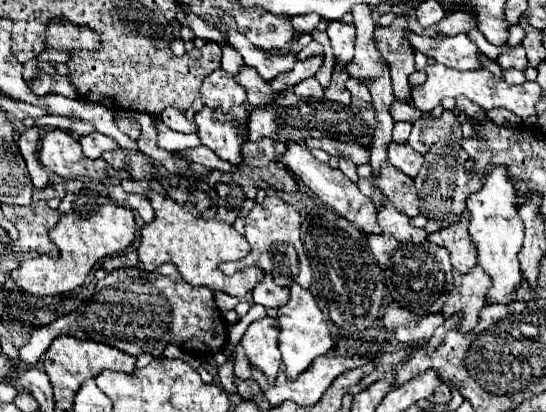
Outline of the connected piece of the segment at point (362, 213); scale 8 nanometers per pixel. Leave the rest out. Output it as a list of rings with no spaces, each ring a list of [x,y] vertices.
[[[286,141],[286,153],[278,161],[286,169],[290,169],[296,177],[300,177],[304,181],[304,185],[308,185],[328,207],[332,207],[344,219],[358,225],[366,233],[380,233],[382,231],[378,221],[376,221],[376,207],[374,207],[372,199],[364,197],[360,193],[360,189],[356,187],[356,183],[352,183],[340,169],[332,169],[328,163],[320,163],[308,147],[304,147],[300,143],[294,143],[294,141]]]

